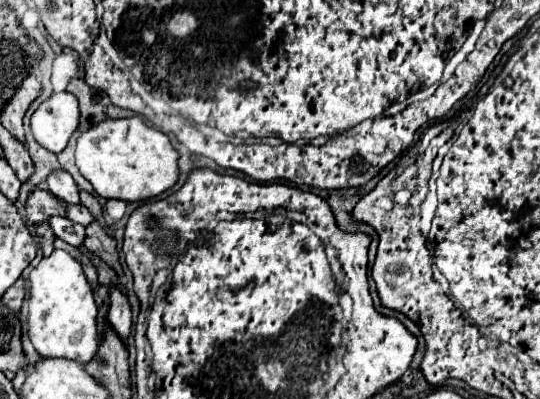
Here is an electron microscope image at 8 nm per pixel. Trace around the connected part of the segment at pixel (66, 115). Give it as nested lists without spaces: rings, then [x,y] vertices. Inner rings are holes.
[[[66,91],[52,93],[52,97],[42,103],[30,119],[30,127],[36,141],[56,155],[64,151],[72,133],[78,129],[78,123],[78,99]]]

